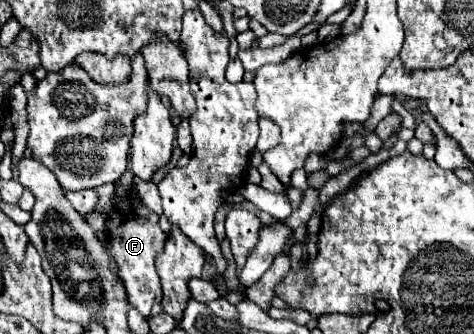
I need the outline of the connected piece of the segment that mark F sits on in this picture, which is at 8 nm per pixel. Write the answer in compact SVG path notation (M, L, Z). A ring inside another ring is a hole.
M117 184L99 186L95 188L95 192L99 196L97 214L101 214L107 220L105 236L109 242L109 252L117 262L119 276L127 290L127 298L135 310L139 310L145 318L149 318L151 306L161 302L161 282L155 270L155 258L157 254L161 254L167 242L165 232L159 228L159 216L141 202L141 198L135 194L133 188L129 188L123 196L117 192Z

